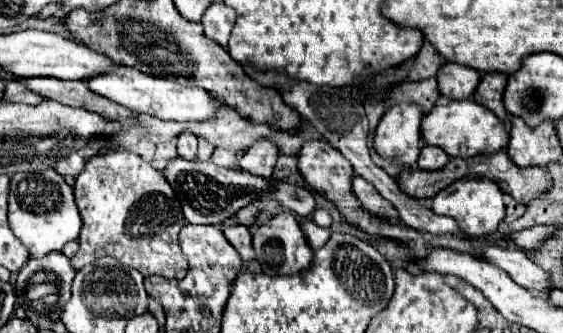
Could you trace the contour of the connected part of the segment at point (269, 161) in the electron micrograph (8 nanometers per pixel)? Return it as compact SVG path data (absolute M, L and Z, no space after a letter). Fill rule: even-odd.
M258 138L240 158L238 166L250 174L260 174L262 178L270 178L274 164L278 160L278 146L270 138Z

